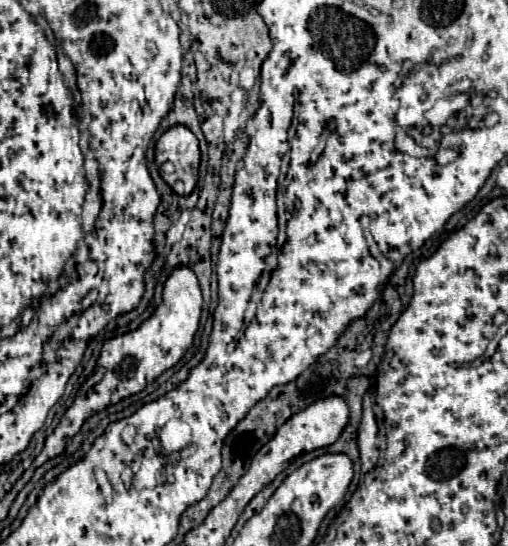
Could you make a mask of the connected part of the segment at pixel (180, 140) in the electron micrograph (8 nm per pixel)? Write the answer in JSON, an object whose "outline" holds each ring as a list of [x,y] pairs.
{"outline":[[[174,125],[160,135],[154,149],[160,177],[178,195],[190,195],[198,183],[200,147],[194,133],[184,125]]]}

